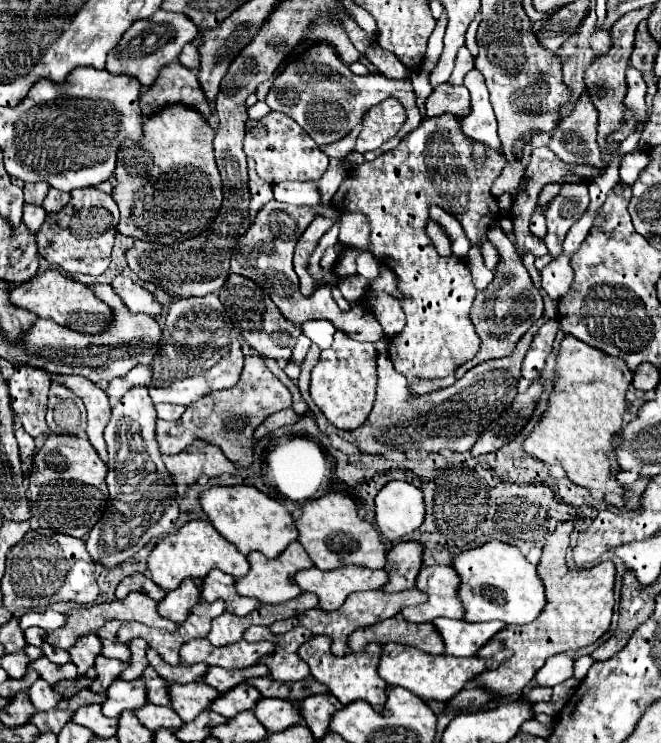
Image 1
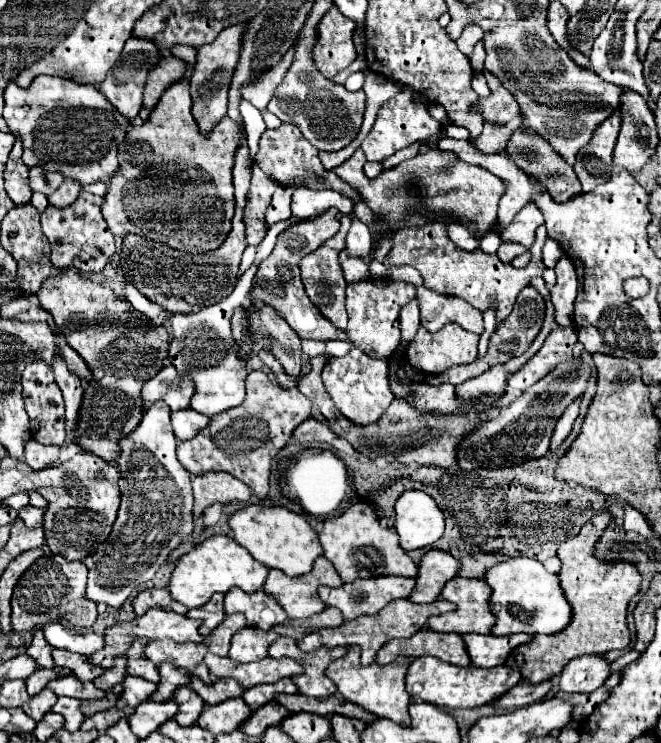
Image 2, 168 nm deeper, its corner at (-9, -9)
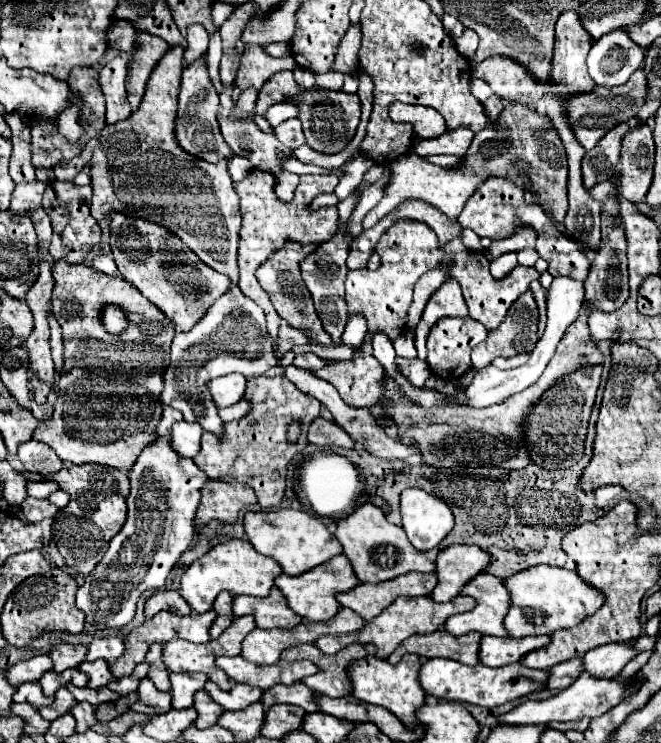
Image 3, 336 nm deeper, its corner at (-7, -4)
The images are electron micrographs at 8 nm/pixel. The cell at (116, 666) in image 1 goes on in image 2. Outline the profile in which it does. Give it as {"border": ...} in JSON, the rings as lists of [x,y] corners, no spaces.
{"border":[[[127,676],[125,682],[123,682],[121,700],[117,700],[117,708],[125,708],[125,706],[135,708],[135,706],[139,706],[141,702],[147,702],[153,692],[157,692],[157,686],[155,686],[153,682]]]}

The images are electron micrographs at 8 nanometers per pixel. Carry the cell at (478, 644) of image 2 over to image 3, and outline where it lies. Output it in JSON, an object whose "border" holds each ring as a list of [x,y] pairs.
{"border":[[[481,637],[479,645],[479,661],[487,667],[503,667],[509,663],[519,661],[525,653],[535,651],[549,643],[549,637],[527,637],[527,639],[513,639],[513,637]]]}

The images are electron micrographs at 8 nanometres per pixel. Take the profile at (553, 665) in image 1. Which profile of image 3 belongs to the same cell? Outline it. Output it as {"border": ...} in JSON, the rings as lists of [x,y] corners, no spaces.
{"border":[[[609,643],[595,647],[581,657],[583,673],[595,675],[597,679],[613,679],[637,653],[625,643]]]}

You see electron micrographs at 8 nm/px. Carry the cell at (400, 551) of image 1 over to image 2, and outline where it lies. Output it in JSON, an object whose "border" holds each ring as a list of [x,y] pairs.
{"border":[[[429,550],[421,562],[419,562],[419,576],[417,576],[417,588],[413,590],[413,596],[409,596],[409,600],[413,600],[415,604],[431,604],[441,596],[443,586],[457,576],[457,572],[461,570],[459,560],[453,560],[451,554],[443,552],[443,550]]]}

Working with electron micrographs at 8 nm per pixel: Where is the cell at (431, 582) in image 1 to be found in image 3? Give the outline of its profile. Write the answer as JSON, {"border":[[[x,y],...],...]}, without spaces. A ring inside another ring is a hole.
{"border":[[[483,573],[477,575],[475,579],[469,579],[463,585],[463,593],[473,597],[477,601],[477,607],[473,607],[467,613],[451,615],[445,621],[445,631],[449,631],[451,635],[465,635],[469,631],[479,631],[481,635],[505,637],[507,633],[503,629],[503,617],[509,609],[509,593],[503,581],[499,577]],[[485,627],[495,627],[495,629],[485,629]]]}

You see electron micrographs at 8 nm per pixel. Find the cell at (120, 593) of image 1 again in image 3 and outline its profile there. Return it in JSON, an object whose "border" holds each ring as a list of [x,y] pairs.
{"border":[[[155,591],[145,601],[145,617],[153,617],[159,611],[171,611],[177,615],[189,615],[189,603],[177,591]]]}

